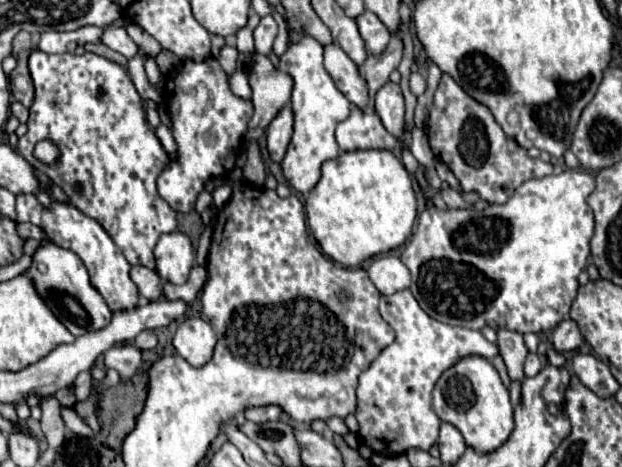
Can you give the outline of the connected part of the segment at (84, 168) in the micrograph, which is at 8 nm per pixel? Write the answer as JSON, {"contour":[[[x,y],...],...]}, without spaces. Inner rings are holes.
{"contour":[[[33,50],[33,54],[29,56],[29,70],[35,84],[35,102],[29,110],[27,120],[29,130],[23,138],[19,138],[17,144],[19,154],[31,166],[49,176],[53,184],[61,186],[63,192],[69,196],[69,204],[79,208],[83,214],[95,218],[113,238],[113,242],[121,248],[129,264],[155,268],[153,248],[161,234],[173,232],[177,228],[175,220],[177,212],[169,208],[169,204],[157,192],[155,180],[159,172],[167,166],[167,152],[163,150],[155,132],[149,128],[143,112],[143,102],[125,68],[91,52],[77,56],[77,54],[45,54]],[[45,138],[53,140],[61,150],[61,158],[53,166],[47,166],[33,156],[35,144]],[[75,184],[81,184],[81,192],[73,188]]]}

